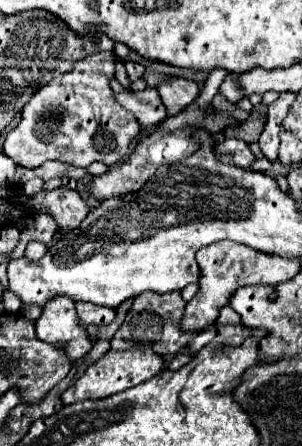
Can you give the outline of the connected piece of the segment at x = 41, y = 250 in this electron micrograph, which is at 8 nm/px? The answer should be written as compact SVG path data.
M31 241L31 243L27 243L25 257L27 257L29 261L39 261L39 259L45 255L45 251L47 251L47 247L45 247L43 243L39 243L39 241Z

